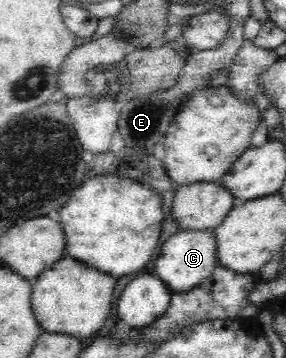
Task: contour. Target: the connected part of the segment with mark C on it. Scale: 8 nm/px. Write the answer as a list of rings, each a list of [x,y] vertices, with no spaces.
[[[178,229],[175,234],[164,241],[160,250],[160,256],[155,262],[155,275],[159,277],[167,289],[175,294],[189,292],[193,286],[205,281],[213,274],[218,265],[216,253],[216,238],[214,229],[183,230]]]

